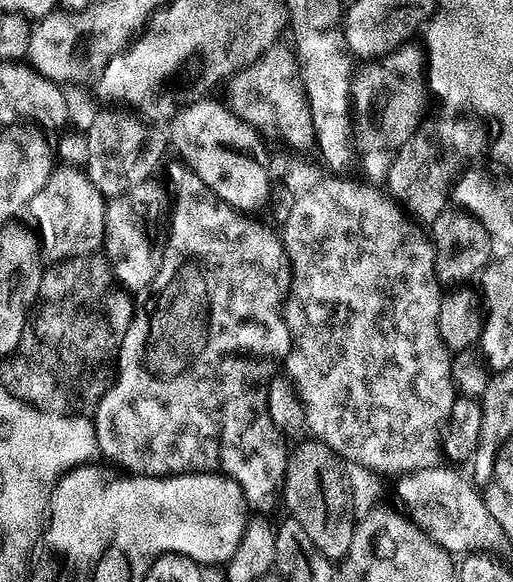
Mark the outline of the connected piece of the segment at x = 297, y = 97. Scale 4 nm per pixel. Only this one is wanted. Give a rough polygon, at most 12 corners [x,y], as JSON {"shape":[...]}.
{"shape":[[273,44],[229,79],[226,104],[289,149],[316,143],[295,53]]}

